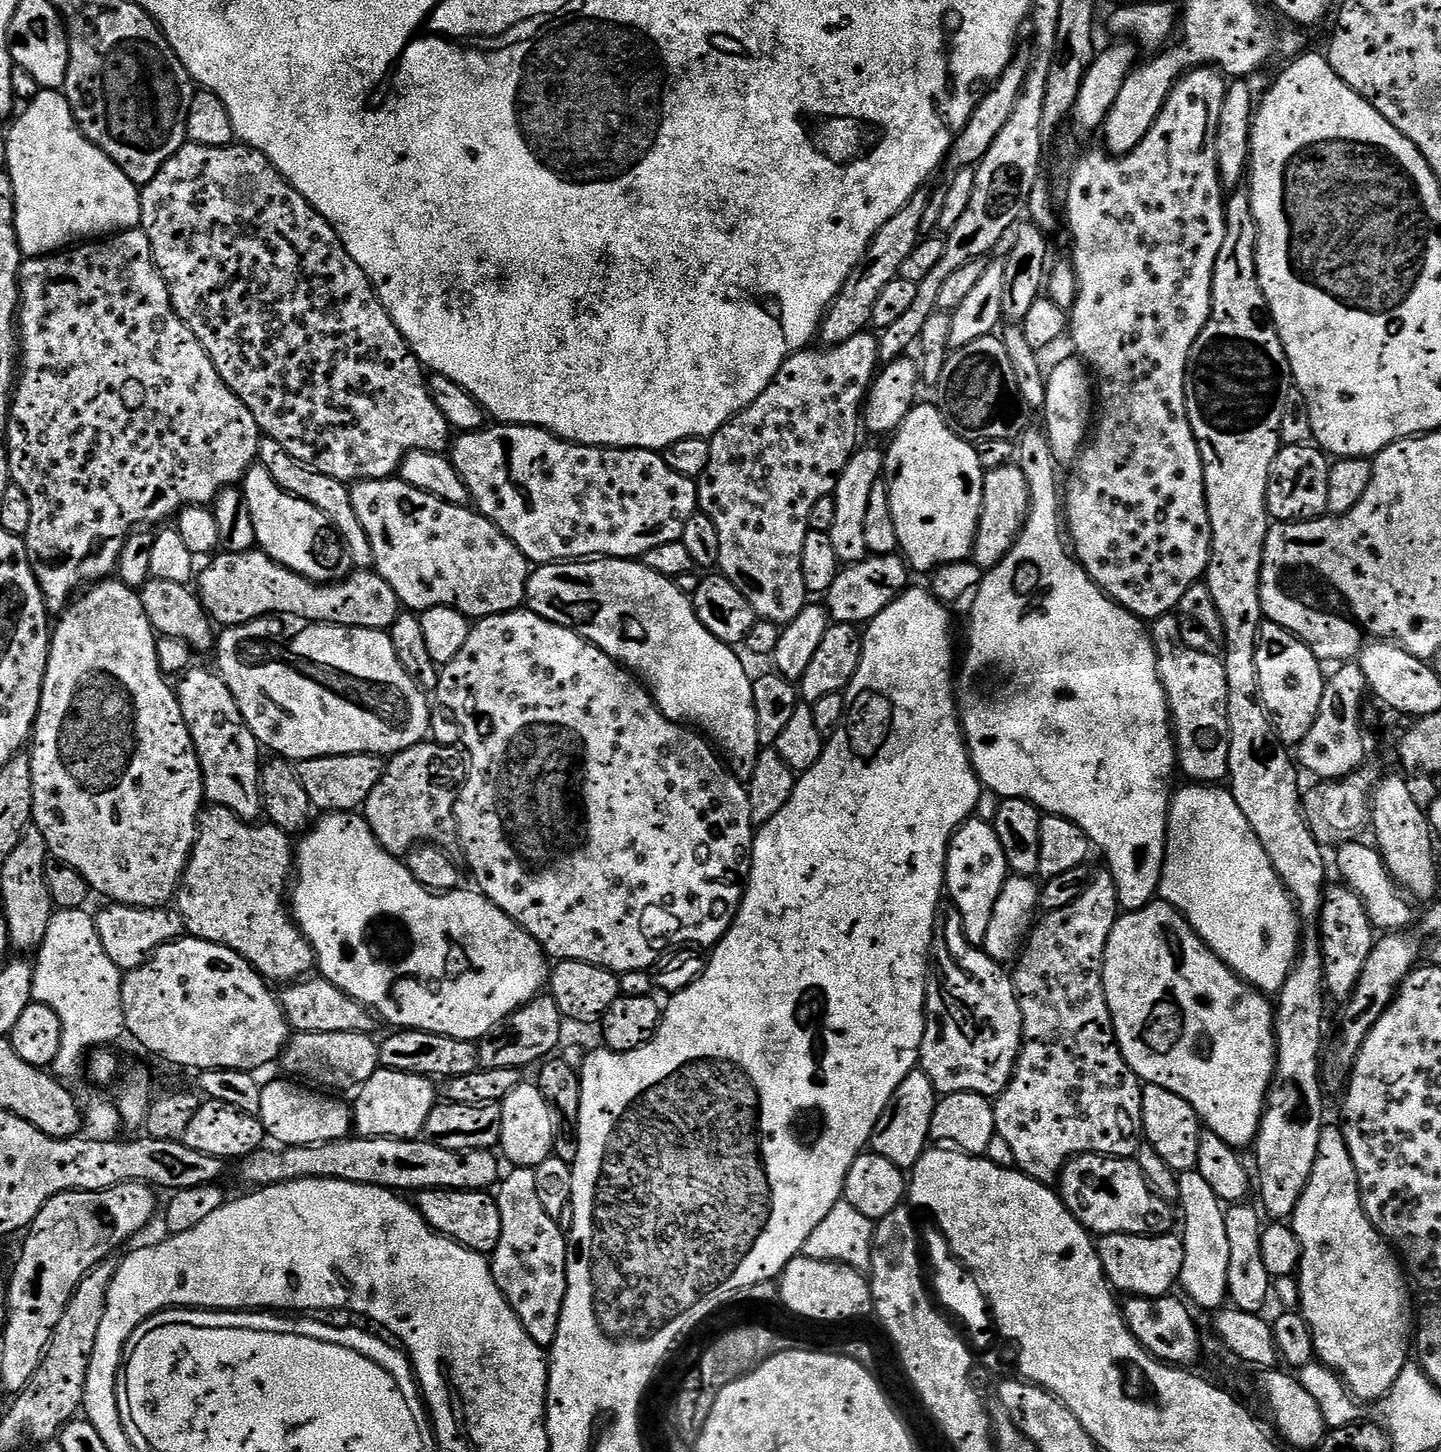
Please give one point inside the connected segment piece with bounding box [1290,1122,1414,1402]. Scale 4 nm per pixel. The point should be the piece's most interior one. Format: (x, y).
(1353, 1296)

